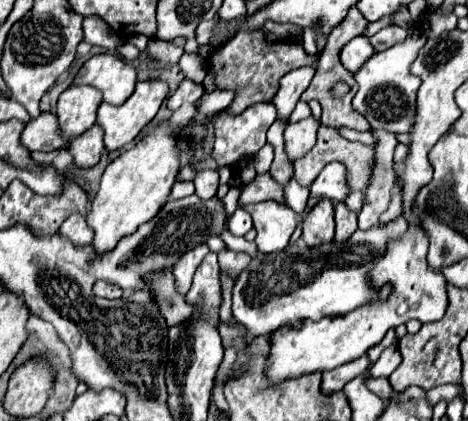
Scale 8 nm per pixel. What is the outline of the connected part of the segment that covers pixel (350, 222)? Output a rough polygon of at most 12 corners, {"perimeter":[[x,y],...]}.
{"perimeter":[[335,204],[335,242],[357,230],[357,212]]}

